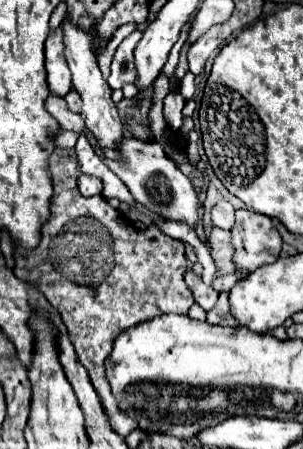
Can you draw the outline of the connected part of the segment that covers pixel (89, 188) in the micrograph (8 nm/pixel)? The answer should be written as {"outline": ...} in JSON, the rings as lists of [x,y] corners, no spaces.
{"outline":[[[81,174],[79,176],[79,180],[77,180],[77,184],[79,184],[79,192],[83,194],[83,196],[97,196],[97,194],[101,194],[101,190],[103,190],[103,182],[101,182],[101,178],[97,178],[97,176],[87,176],[87,174]]]}

